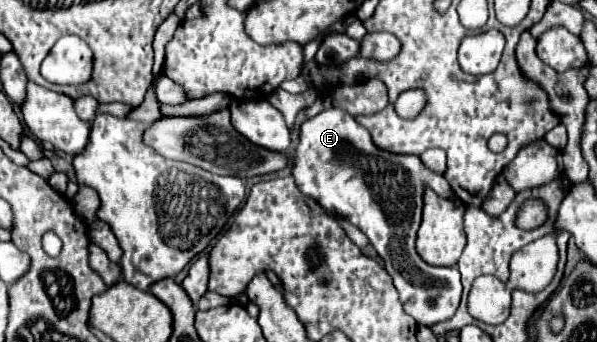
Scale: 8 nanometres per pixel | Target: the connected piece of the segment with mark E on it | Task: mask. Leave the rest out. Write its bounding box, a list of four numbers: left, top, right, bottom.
[293,108,461,326]

